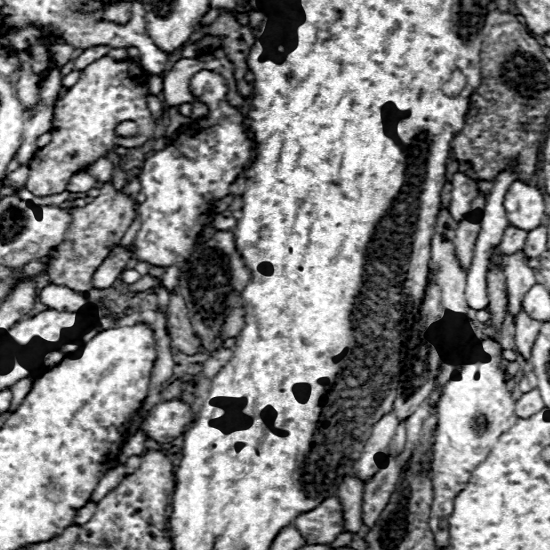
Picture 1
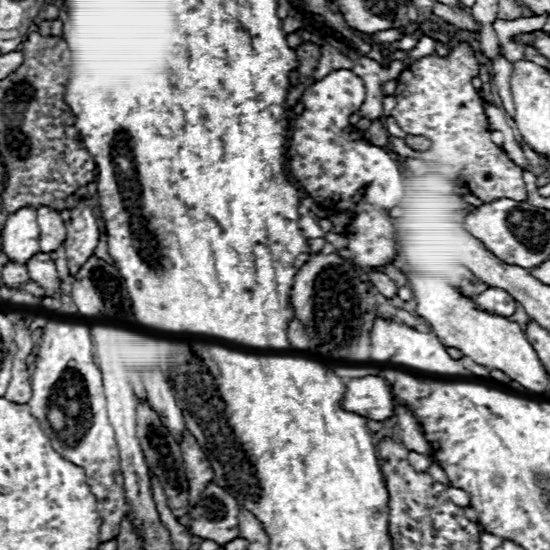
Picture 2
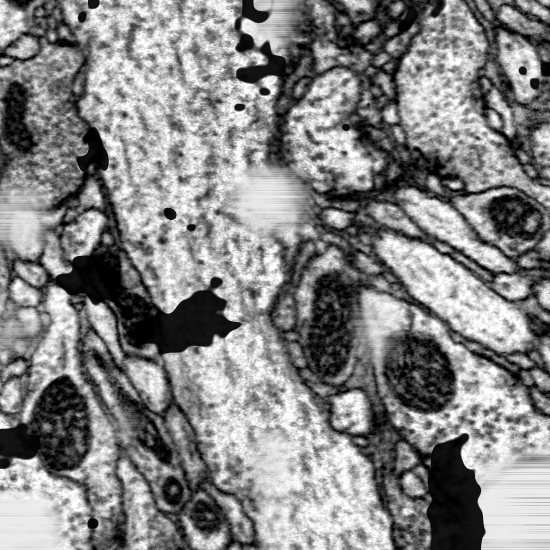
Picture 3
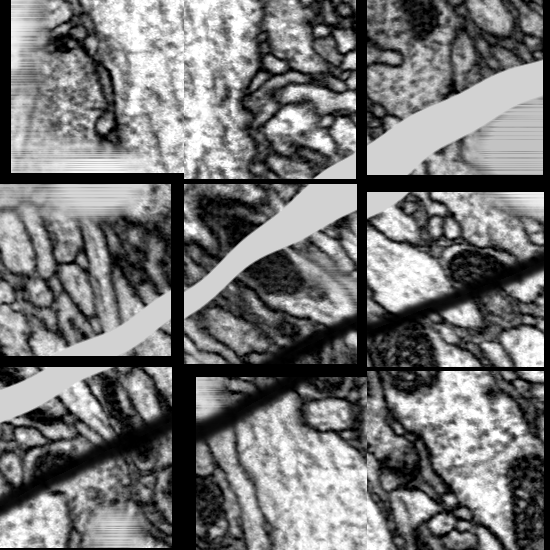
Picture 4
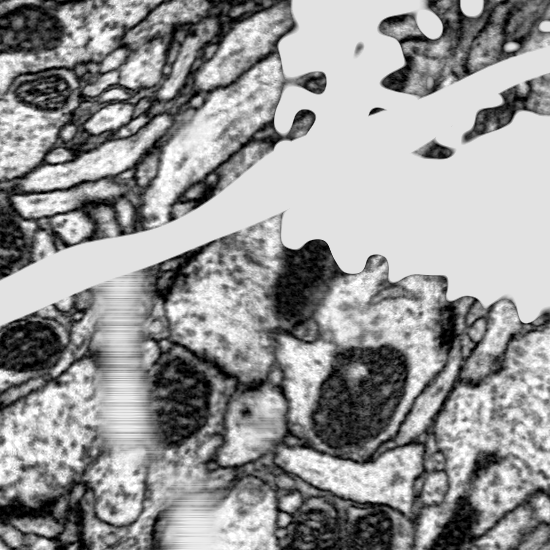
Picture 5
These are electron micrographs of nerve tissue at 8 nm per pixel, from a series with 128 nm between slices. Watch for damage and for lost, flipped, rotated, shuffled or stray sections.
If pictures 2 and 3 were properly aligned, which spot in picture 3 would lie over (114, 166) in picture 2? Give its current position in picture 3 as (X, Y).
(117, 153)

